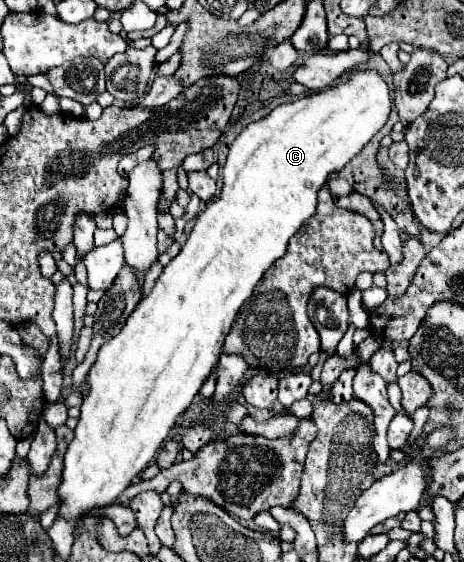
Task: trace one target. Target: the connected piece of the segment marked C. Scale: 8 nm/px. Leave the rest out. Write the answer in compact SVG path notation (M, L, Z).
M357 69L353 71L351 79L349 81L339 81L339 85L333 85L329 89L323 89L323 91L317 91L313 95L307 95L307 97L301 97L293 103L281 103L277 105L265 119L261 121L255 121L251 125L247 125L241 135L233 141L231 149L229 149L229 155L227 155L227 163L223 167L223 189L221 189L221 195L217 199L213 199L205 211L197 217L195 221L195 227L191 231L191 235L187 237L185 245L181 247L179 255L167 265L163 267L163 273L159 275L153 291L139 301L139 305L135 307L135 311L127 317L123 329L113 337L109 339L107 343L101 345L99 349L99 355L97 355L97 361L93 363L89 375L87 375L87 383L89 383L89 393L83 397L83 403L81 403L81 415L79 415L79 423L75 427L75 439L69 443L67 447L67 453L65 453L65 463L63 463L63 477L61 477L61 483L59 483L59 489L57 489L57 495L59 495L59 513L57 517L77 525L87 513L91 513L93 509L101 509L101 507L109 507L109 505L115 505L117 503L117 497L131 485L131 481L143 473L143 469L153 461L155 453L161 449L161 443L167 439L167 435L171 433L171 429L175 427L177 419L189 409L189 405L193 403L193 399L197 397L201 385L209 379L211 371L215 369L219 357L221 357L221 349L223 349L223 341L225 341L225 335L229 333L241 305L245 303L247 297L251 297L255 285L259 283L259 279L265 275L265 271L279 259L285 255L287 251L287 243L289 239L297 233L297 229L313 215L315 207L317 207L317 191L321 189L321 185L325 185L327 177L339 169L343 169L351 157L355 153L359 153L363 149L363 145L385 125L387 117L389 117L389 111L391 111L391 97L389 97L389 87L387 83L383 81L383 77L377 73L377 71L371 71L371 69Z

